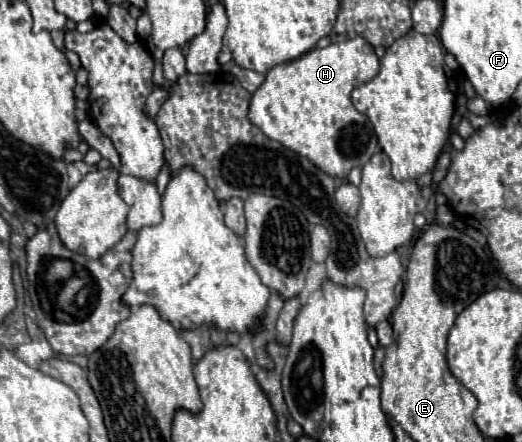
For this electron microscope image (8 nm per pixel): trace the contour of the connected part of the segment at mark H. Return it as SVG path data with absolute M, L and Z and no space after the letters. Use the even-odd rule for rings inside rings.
M364 37L330 43L324 49L314 47L294 61L274 65L266 73L264 83L252 93L248 117L258 129L262 129L262 133L268 139L274 139L286 145L286 149L308 157L318 169L330 173L332 177L346 177L352 167L362 167L378 149L376 133L370 125L370 119L360 111L356 111L356 107L350 101L352 89L376 77L378 69L380 61L374 53L374 47Z

